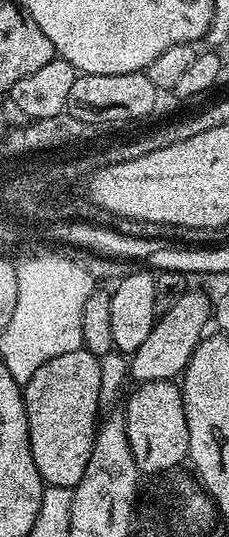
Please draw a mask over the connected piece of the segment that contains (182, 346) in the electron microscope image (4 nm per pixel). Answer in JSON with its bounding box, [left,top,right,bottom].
[130,290,212,384]

